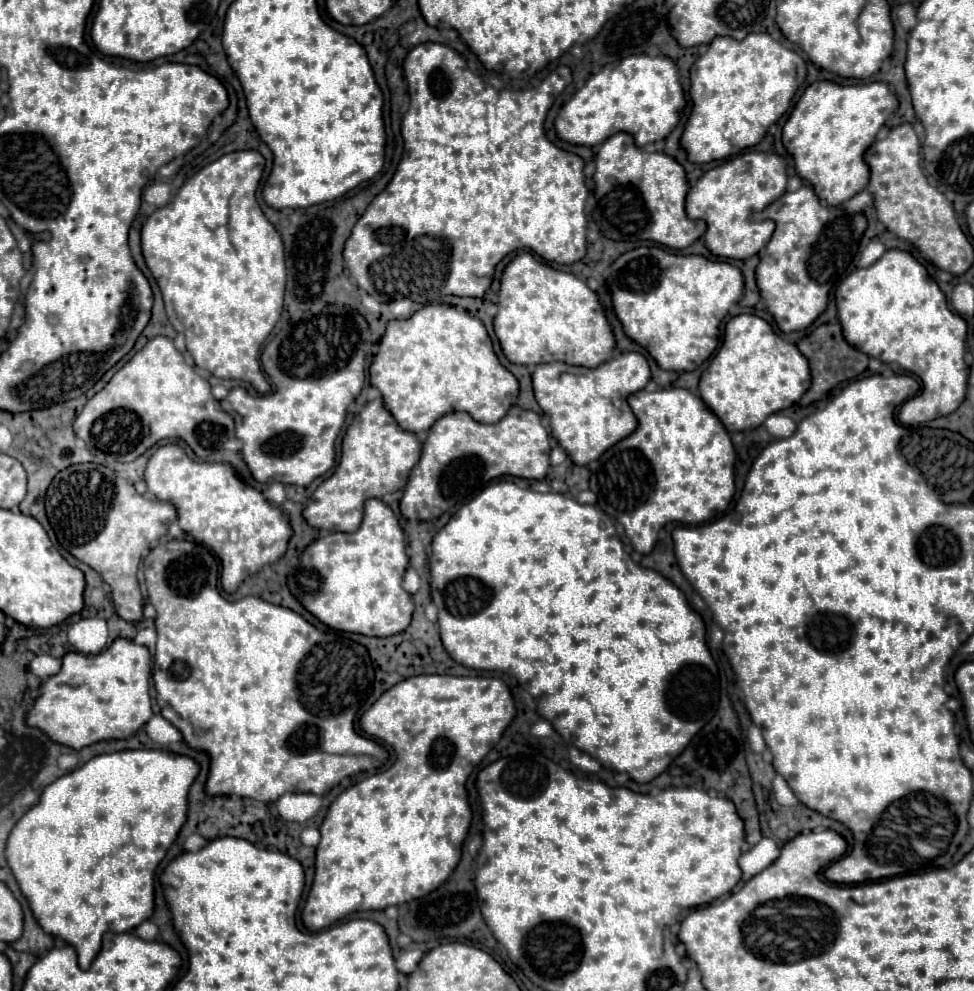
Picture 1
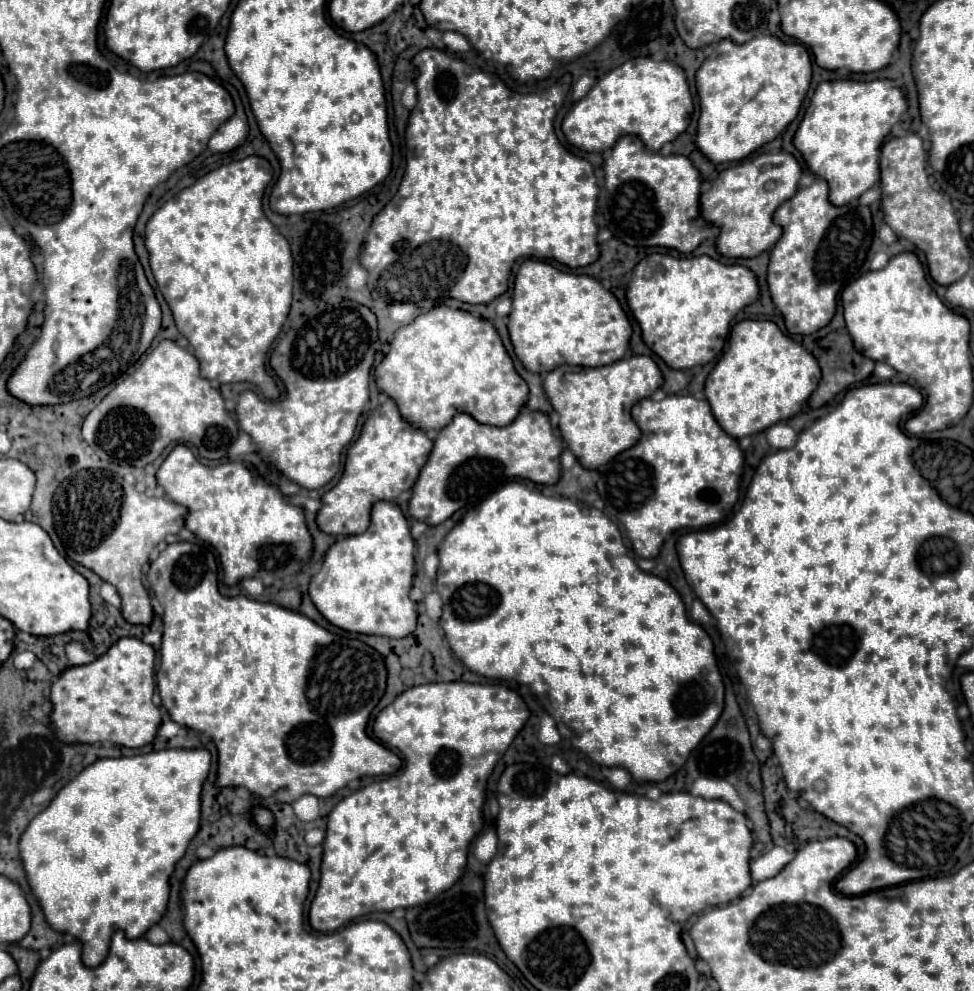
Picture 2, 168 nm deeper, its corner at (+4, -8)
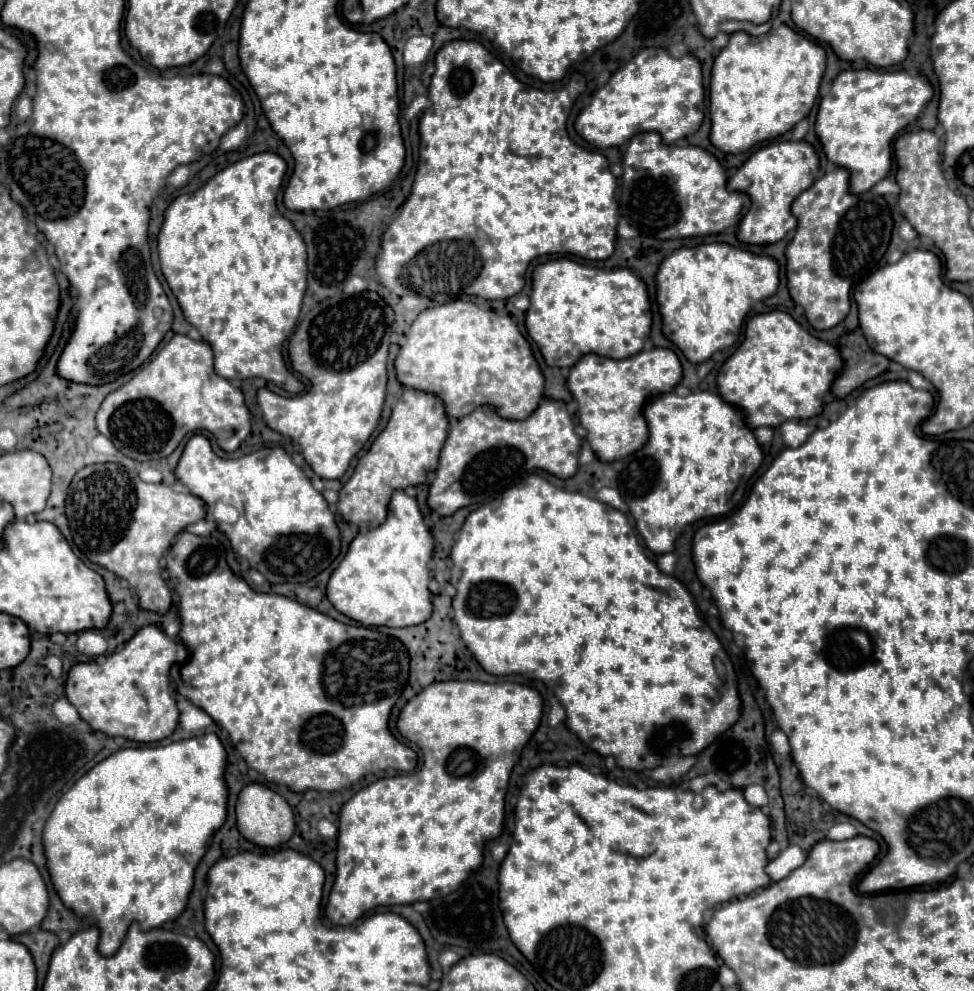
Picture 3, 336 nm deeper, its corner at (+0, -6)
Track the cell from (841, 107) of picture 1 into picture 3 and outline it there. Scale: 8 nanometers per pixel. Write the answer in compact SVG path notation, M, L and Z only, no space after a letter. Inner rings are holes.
M864 68L864 70L840 72L836 76L836 80L832 82L830 92L820 100L814 130L816 130L816 136L820 140L820 146L826 154L826 158L832 164L836 164L840 168L846 168L850 172L850 192L852 194L868 192L876 182L886 178L886 174L892 168L894 136L904 126L908 126L910 122L914 122L918 118L918 114L922 112L926 102L932 98L932 94L934 94L934 90L924 76L910 76L910 74L900 72L900 70L876 72L876 70L870 70L870 68Z

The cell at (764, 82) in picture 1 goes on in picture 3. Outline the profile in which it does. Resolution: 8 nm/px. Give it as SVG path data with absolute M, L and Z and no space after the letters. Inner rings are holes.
M788 26L762 36L734 32L712 66L710 142L726 154L740 154L792 130L814 106L824 68L824 48Z

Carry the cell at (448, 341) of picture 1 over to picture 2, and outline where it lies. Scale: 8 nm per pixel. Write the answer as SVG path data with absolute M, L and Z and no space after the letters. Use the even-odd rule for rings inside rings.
M448 306L432 308L430 312L420 314L412 324L396 330L390 352L376 368L376 386L396 400L404 420L422 430L442 430L460 412L472 414L472 418L490 426L508 426L528 400L528 384L514 370L514 362L506 352L498 330L488 320Z

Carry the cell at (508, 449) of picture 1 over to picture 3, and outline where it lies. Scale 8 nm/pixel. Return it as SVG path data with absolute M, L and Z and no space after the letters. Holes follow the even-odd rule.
M542 400L526 420L506 420L494 408L480 406L450 430L426 502L440 516L452 516L458 508L498 498L532 470L570 478L578 468L578 452L580 438L574 432L566 404L560 400Z

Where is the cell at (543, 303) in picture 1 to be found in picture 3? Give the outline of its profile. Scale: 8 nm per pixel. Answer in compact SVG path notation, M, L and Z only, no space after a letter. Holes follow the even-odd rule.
M558 258L544 262L532 272L532 294L530 308L526 310L526 330L528 336L538 344L540 354L548 366L570 368L584 354L598 354L612 360L622 360L634 356L642 350L644 340L650 332L652 308L644 282L632 274L628 268L620 270L598 270L572 262L568 258Z

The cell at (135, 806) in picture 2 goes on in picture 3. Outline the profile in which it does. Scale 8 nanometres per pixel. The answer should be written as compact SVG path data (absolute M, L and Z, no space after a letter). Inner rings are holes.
M216 734L188 738L188 740L172 742L168 746L156 746L156 748L124 748L124 750L110 754L102 762L98 762L92 770L88 770L54 806L52 814L48 816L48 820L44 824L44 856L46 856L50 880L54 884L56 894L60 896L60 900L64 902L66 908L70 908L80 918L94 918L94 924L100 930L98 952L102 956L114 956L118 952L122 938L126 936L126 930L132 922L138 922L140 930L148 932L152 928L162 926L168 920L178 918L180 912L186 908L188 894L190 894L192 884L194 884L194 868L200 862L200 858L204 856L208 840L214 836L214 832L226 820L228 790L224 784L224 766L226 766L226 752L224 752Z

